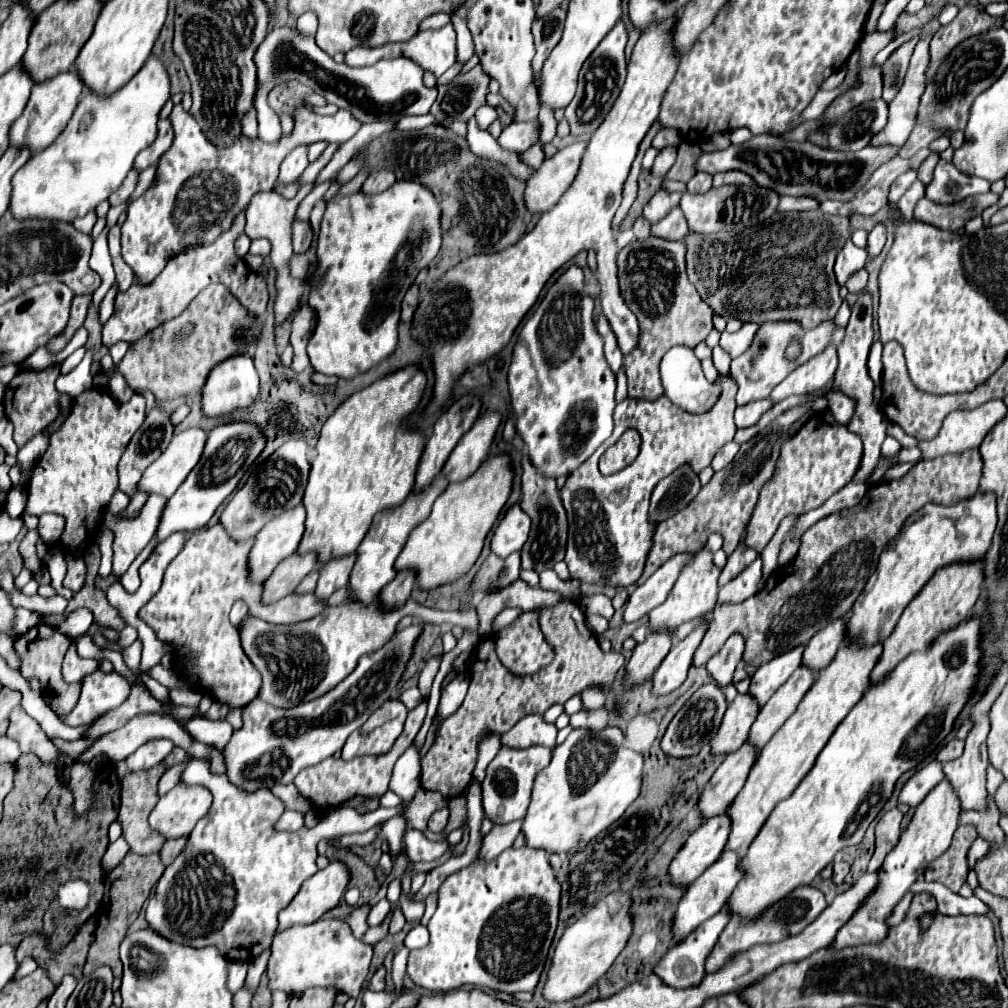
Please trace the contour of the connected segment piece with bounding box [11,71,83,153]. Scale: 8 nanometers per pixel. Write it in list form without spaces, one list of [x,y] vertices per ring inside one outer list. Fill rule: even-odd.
[[[77,71],[59,73],[57,77],[35,83],[23,115],[11,127],[11,143],[29,147],[31,153],[39,153],[41,149],[45,149],[49,143],[53,143],[59,137],[59,133],[65,129],[65,123],[69,123],[81,93],[83,93],[83,81]],[[35,109],[39,109],[39,115]]]

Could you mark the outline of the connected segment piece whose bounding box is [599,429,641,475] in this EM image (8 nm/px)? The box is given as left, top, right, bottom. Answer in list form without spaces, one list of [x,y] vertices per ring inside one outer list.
[[[628,429],[616,442],[613,447],[609,447],[599,461],[599,471],[603,475],[613,475],[621,469],[625,469],[633,459],[639,455],[641,438],[637,430]]]

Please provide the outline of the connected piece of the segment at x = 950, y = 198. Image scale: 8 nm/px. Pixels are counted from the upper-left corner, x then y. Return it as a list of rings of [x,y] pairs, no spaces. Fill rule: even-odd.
[[[939,159],[935,167],[935,177],[925,191],[925,197],[935,203],[947,205],[987,191],[989,191],[989,183],[985,179],[963,175],[959,169],[955,169],[953,163]]]

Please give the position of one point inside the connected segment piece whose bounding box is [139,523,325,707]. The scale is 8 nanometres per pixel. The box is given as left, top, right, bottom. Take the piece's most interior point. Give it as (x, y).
(191, 610)

